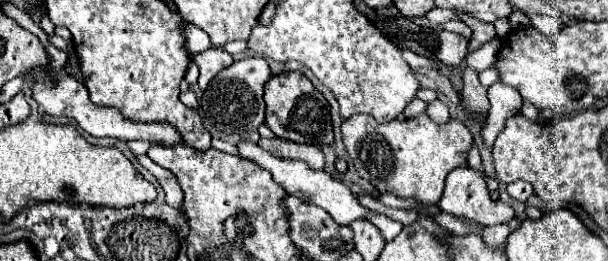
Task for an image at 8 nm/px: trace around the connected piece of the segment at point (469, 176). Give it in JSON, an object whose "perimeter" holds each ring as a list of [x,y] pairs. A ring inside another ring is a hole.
{"perimeter":[[[464,164],[456,170],[452,170],[446,178],[446,190],[444,190],[444,198],[440,198],[438,202],[440,210],[442,212],[450,212],[450,214],[456,214],[456,216],[464,216],[468,220],[474,220],[482,226],[492,226],[492,224],[502,224],[502,222],[508,222],[510,218],[514,218],[514,210],[504,204],[504,202],[494,202],[490,198],[490,190],[484,182],[484,174],[480,170],[474,170],[472,166]]]}

